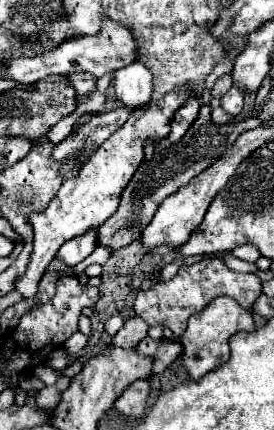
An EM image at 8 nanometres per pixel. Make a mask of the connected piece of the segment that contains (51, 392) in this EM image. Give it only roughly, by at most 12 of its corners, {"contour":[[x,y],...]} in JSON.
{"contour":[[59,375],[55,385],[47,385],[35,397],[39,409],[53,413],[61,401],[69,379]]}

